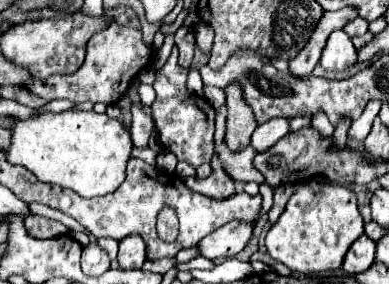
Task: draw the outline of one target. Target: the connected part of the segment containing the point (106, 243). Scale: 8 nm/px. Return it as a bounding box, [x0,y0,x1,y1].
[98,238,118,268]

